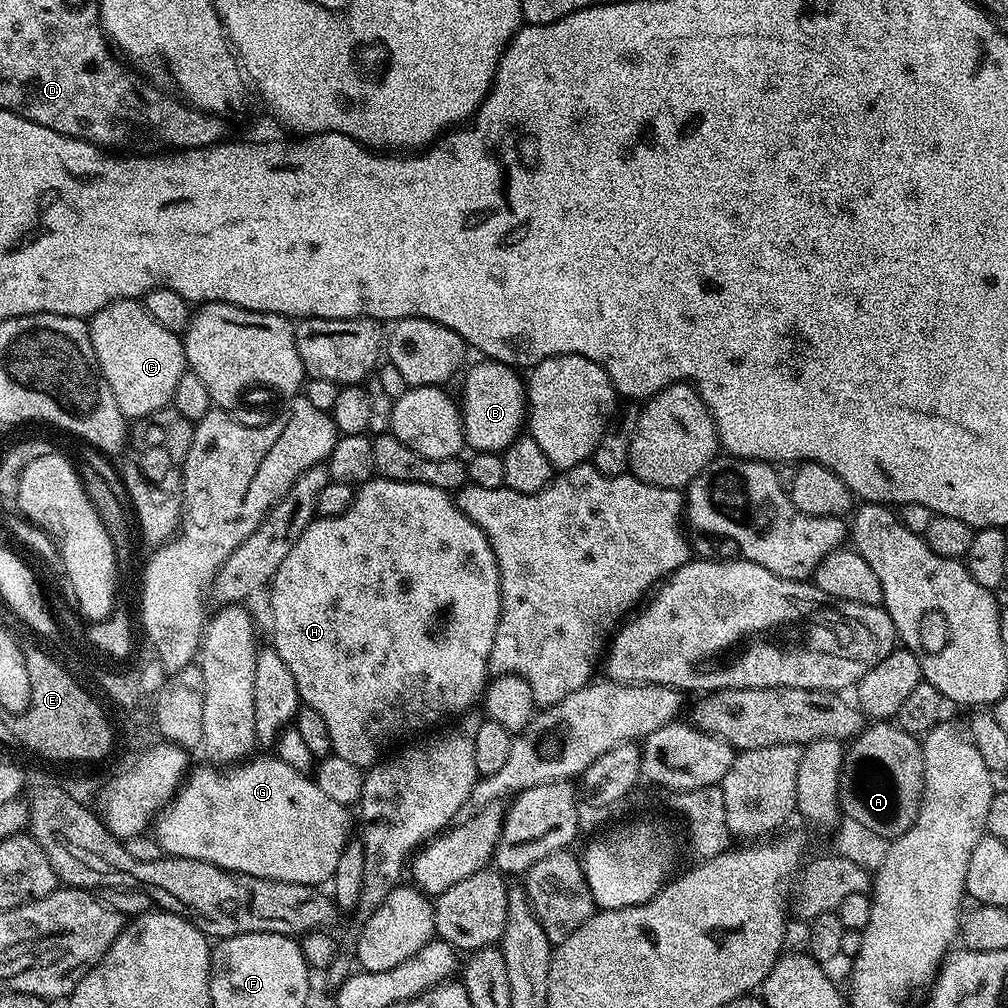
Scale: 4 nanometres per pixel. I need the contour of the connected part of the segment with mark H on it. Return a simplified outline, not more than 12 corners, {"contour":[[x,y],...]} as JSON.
{"contour":[[383,478],[273,574],[270,646],[368,770],[481,703],[498,562]]}

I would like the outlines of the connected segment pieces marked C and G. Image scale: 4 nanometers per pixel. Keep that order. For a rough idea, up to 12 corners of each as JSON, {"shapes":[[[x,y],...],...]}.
{"shapes":[[[136,300],[88,333],[129,421],[169,407],[184,342]],[[275,754],[193,767],[167,855],[320,886],[349,809]]]}

